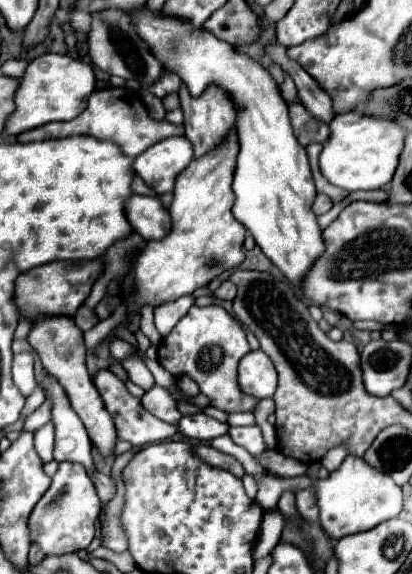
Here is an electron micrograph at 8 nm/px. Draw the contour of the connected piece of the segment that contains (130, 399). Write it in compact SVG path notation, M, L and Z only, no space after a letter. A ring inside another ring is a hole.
M100 369L100 371L94 375L92 381L94 381L94 387L98 389L98 393L100 393L102 401L104 401L106 411L108 411L108 413L112 415L112 419L114 419L118 439L128 441L128 443L132 443L134 447L142 447L142 445L146 445L146 443L166 441L166 439L170 439L170 437L178 431L176 425L170 425L170 423L166 423L166 421L160 421L160 419L154 417L152 413L148 413L148 411L142 407L140 399L134 397L134 395L130 395L130 393L126 391L126 387L124 387L124 381L120 381L112 371Z

